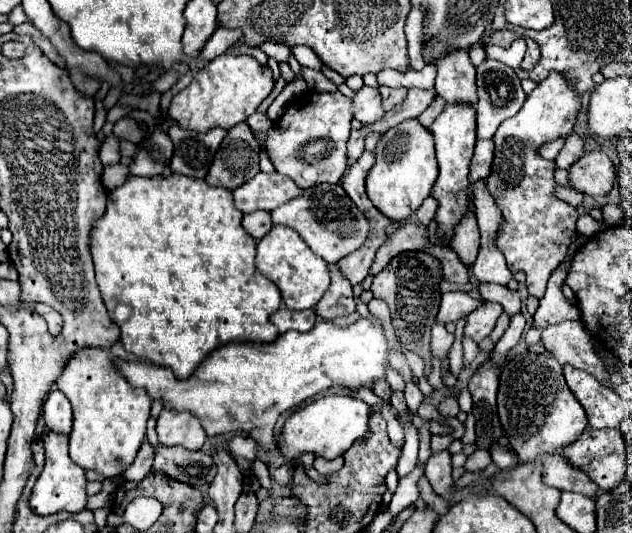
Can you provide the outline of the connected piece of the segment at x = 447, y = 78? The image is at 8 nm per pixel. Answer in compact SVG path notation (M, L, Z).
M455 48L445 52L435 60L437 78L435 92L447 102L453 100L469 100L469 104L477 102L475 88L475 66L469 60L469 52L463 48Z

